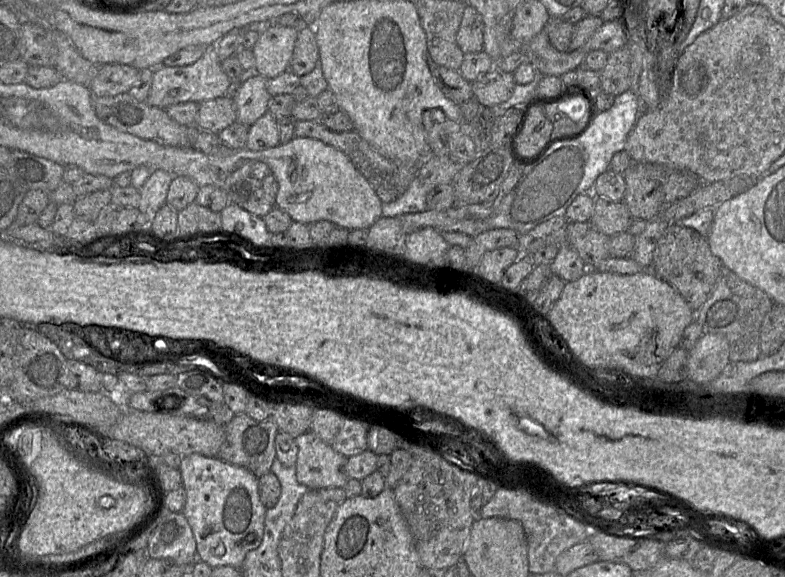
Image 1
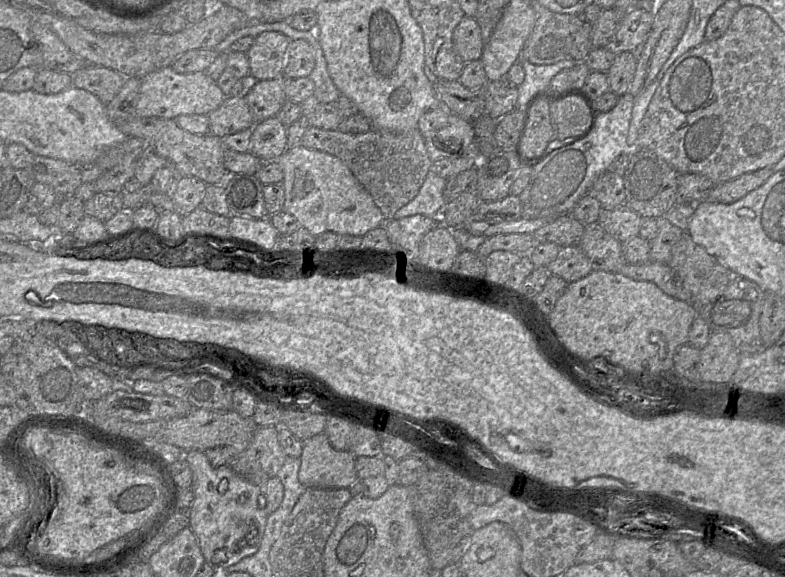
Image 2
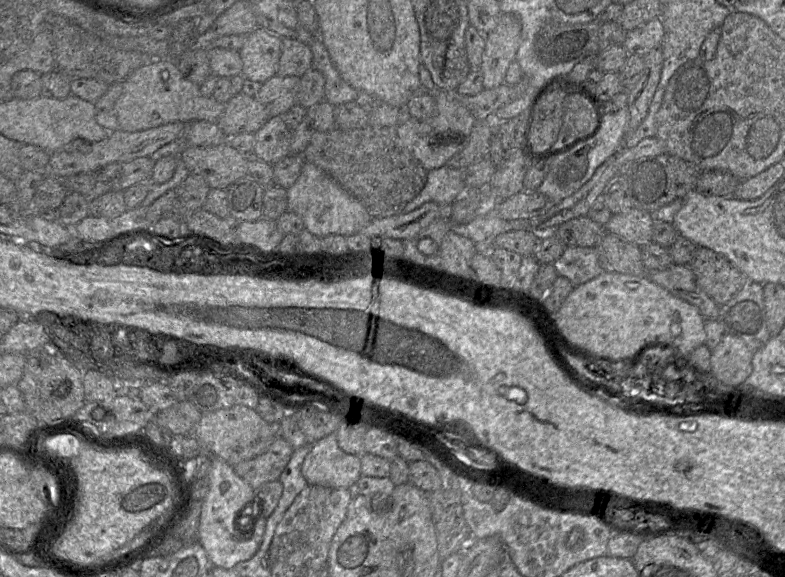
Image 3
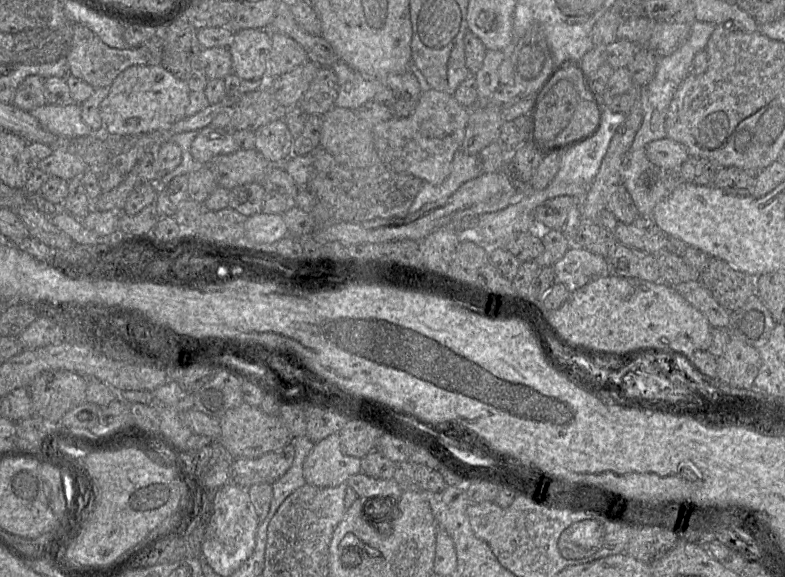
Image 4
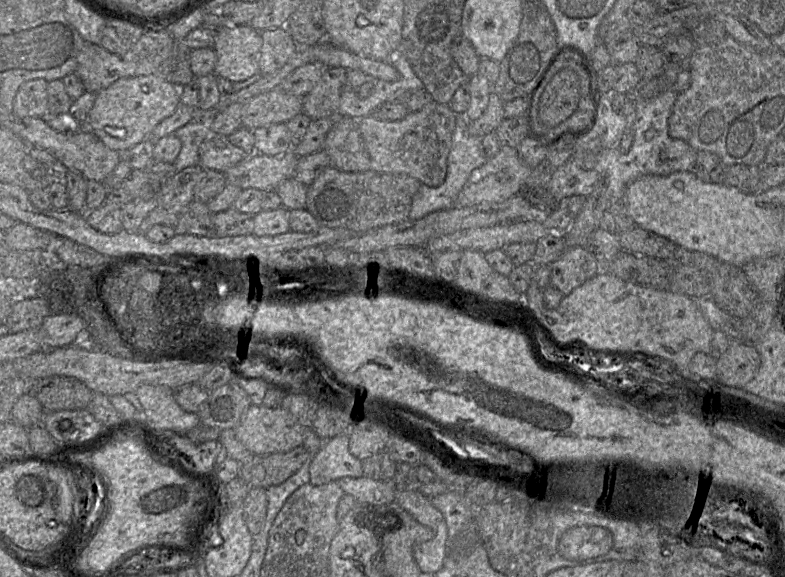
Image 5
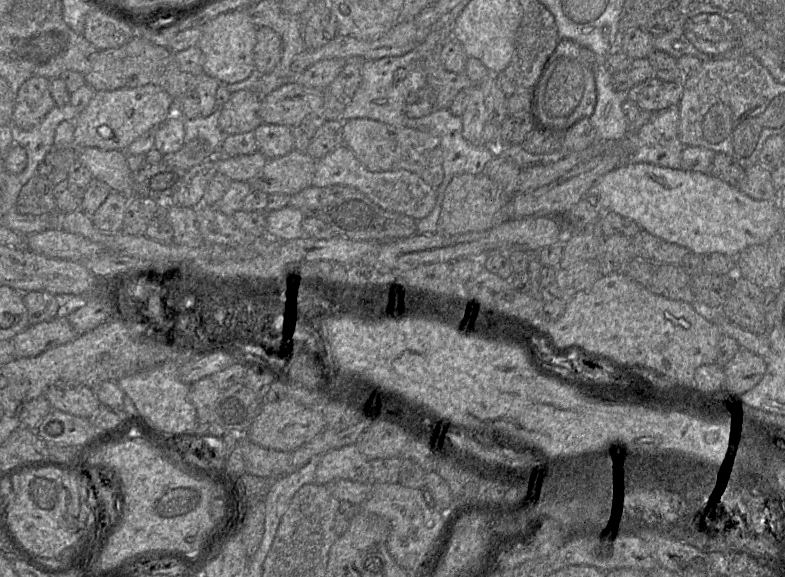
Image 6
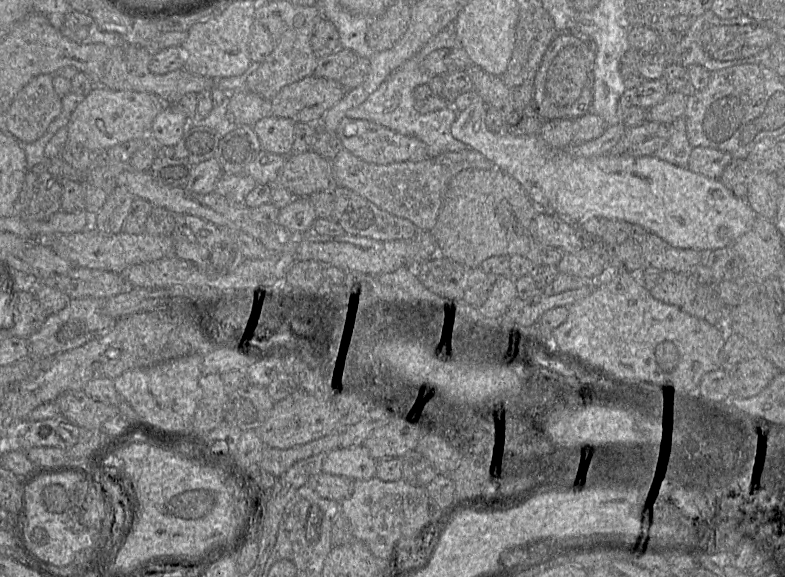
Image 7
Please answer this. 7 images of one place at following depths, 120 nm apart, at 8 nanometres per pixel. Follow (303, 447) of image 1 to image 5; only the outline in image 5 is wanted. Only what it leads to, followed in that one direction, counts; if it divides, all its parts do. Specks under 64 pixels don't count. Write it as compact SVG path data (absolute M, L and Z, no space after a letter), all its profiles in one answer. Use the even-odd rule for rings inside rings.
M348 433L323 442L309 467L310 483L323 485L343 477L363 476L362 461L349 451Z

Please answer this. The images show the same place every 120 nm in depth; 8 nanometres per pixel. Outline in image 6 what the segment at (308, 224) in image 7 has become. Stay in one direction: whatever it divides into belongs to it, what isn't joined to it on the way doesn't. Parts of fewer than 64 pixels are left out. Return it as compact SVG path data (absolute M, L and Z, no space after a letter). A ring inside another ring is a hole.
M290 205L279 209L269 211L266 210L266 235L276 240L293 240L304 236L302 230L302 221L305 215Z

